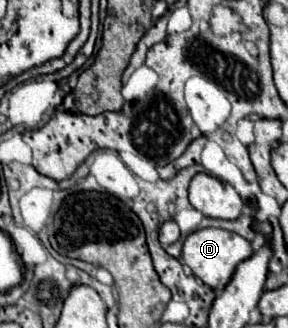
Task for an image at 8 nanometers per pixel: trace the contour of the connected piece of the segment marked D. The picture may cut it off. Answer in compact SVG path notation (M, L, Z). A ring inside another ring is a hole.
M206 227L206 229L198 229L186 237L184 249L182 249L182 261L192 269L194 277L198 277L204 285L222 291L228 285L228 281L232 279L238 263L252 257L252 253L254 251L244 237L230 233L230 231L224 231L224 229Z

